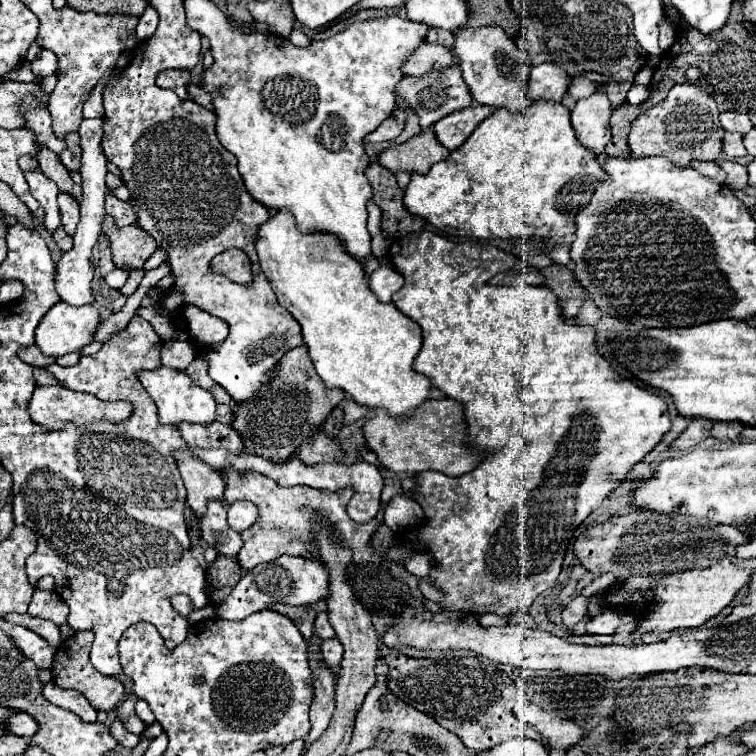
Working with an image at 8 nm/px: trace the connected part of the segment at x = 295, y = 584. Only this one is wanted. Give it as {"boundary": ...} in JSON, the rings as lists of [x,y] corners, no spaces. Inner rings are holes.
{"boundary":[[[282,555],[274,562],[260,564],[254,570],[246,572],[244,578],[234,586],[230,596],[214,608],[218,618],[226,620],[242,620],[252,612],[264,610],[268,604],[292,604],[292,606],[308,606],[314,604],[328,594],[328,572],[324,564],[316,558],[304,556]]]}

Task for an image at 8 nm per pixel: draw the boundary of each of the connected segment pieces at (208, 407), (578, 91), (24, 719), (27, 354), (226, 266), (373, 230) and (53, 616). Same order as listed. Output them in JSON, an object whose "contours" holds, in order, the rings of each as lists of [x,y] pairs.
{"contours":[[[[160,366],[154,370],[140,370],[136,376],[142,382],[142,386],[148,390],[150,398],[156,402],[162,424],[176,426],[178,422],[196,422],[196,424],[214,422],[214,416],[216,416],[214,396],[208,390],[196,386],[186,372],[170,366]]],[[[578,76],[578,78],[572,78],[572,88],[568,88],[568,96],[578,102],[582,98],[588,98],[592,92],[596,92],[596,84],[586,78],[586,76]]],[[[16,712],[16,716],[10,716],[8,720],[8,734],[22,736],[22,738],[32,738],[38,730],[38,724],[34,722],[32,716],[24,712]]],[[[36,344],[34,346],[28,346],[28,348],[22,348],[18,352],[18,356],[20,356],[20,360],[24,360],[26,364],[30,364],[34,368],[46,368],[48,364],[54,364],[56,362],[54,356],[44,356]]],[[[226,250],[218,254],[212,260],[212,268],[228,278],[232,278],[238,284],[250,284],[252,282],[252,272],[250,272],[250,260],[242,250]]],[[[374,200],[368,202],[368,232],[372,236],[380,234],[380,218],[382,218],[382,212],[380,208],[374,204]]],[[[36,590],[34,598],[30,602],[28,608],[30,616],[40,616],[40,618],[48,618],[54,624],[62,626],[68,618],[68,606],[64,604],[64,600],[56,594],[56,592],[42,592]]]]}

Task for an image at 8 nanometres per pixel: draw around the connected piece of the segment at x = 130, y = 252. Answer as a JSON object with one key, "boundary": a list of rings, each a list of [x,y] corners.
{"boundary":[[[108,214],[104,218],[102,230],[104,230],[106,238],[108,238],[112,260],[116,264],[116,268],[122,268],[122,270],[142,268],[144,262],[158,248],[156,240],[152,236],[148,236],[142,228],[138,228],[136,224],[116,228]]]}

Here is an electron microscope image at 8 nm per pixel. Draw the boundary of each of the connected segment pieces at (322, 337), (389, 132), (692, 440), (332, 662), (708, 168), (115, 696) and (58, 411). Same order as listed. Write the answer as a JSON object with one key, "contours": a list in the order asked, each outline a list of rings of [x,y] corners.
{"contours":[[[[268,208],[268,210],[270,210],[270,218],[268,218],[264,224],[260,224],[260,228],[258,228],[258,238],[256,238],[256,252],[258,252],[258,260],[260,260],[260,270],[266,274],[268,282],[270,282],[270,286],[272,286],[276,298],[278,298],[278,304],[284,306],[284,308],[296,318],[296,322],[302,326],[304,346],[308,348],[308,356],[310,356],[310,360],[312,360],[312,364],[314,364],[314,368],[316,368],[316,372],[318,372],[318,376],[322,378],[322,382],[324,382],[328,388],[342,388],[352,400],[356,400],[356,402],[362,404],[362,406],[368,406],[368,408],[384,408],[384,410],[390,412],[390,416],[402,416],[406,410],[412,410],[412,408],[416,408],[420,402],[426,402],[432,384],[430,384],[430,380],[428,380],[426,376],[422,376],[422,374],[418,374],[418,372],[412,370],[412,362],[414,362],[416,354],[418,354],[420,348],[422,348],[422,330],[420,330],[420,326],[418,326],[414,320],[410,320],[408,316],[404,316],[394,304],[378,302],[376,294],[368,288],[368,278],[366,278],[366,272],[364,272],[362,262],[358,262],[352,254],[348,254],[348,250],[344,248],[344,244],[340,242],[340,238],[336,238],[336,236],[332,236],[332,234],[328,234],[328,232],[324,232],[324,234],[322,234],[322,232],[320,232],[320,234],[316,234],[316,232],[304,234],[304,232],[298,230],[296,220],[294,220],[294,216],[292,216],[288,210],[284,210],[284,208],[282,208],[282,210],[272,210],[272,208]]],[[[394,110],[392,114],[374,130],[370,132],[364,142],[384,142],[384,140],[394,140],[402,130],[404,130],[404,124],[406,122],[394,122]]],[[[692,420],[692,424],[670,444],[674,450],[690,450],[698,446],[704,438],[708,438],[712,422],[708,420]]],[[[330,638],[330,640],[324,640],[322,642],[322,656],[324,656],[324,662],[330,666],[330,668],[336,668],[340,666],[342,662],[342,644],[338,638]]],[[[696,162],[694,170],[698,170],[700,174],[704,174],[708,178],[712,178],[716,184],[724,184],[724,180],[726,180],[724,170],[718,164],[714,164],[714,162]]],[[[84,630],[84,632],[74,632],[68,640],[64,640],[56,652],[56,660],[54,660],[54,668],[52,668],[52,676],[54,682],[60,688],[74,688],[78,692],[82,692],[86,696],[86,700],[96,706],[98,710],[114,710],[122,698],[124,698],[124,686],[120,684],[118,678],[114,676],[104,676],[100,674],[96,668],[92,668],[92,662],[88,658],[90,646],[94,642],[94,634]]],[[[38,386],[34,390],[34,396],[30,400],[30,418],[40,424],[42,428],[46,430],[60,430],[64,428],[64,424],[76,424],[76,426],[84,426],[88,422],[122,422],[126,416],[132,414],[132,404],[128,402],[104,402],[104,400],[98,400],[96,396],[92,394],[86,394],[86,392],[76,392],[76,390],[70,390],[66,386]]]]}

